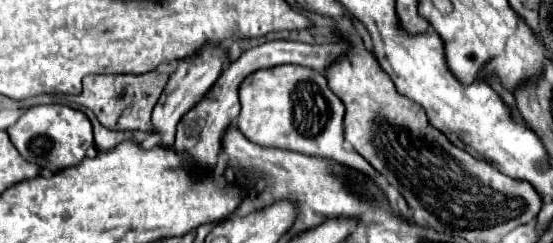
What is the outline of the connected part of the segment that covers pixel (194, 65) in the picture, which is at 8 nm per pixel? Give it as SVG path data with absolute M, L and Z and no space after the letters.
M205 46L197 56L193 56L191 60L181 60L177 70L171 74L155 110L153 110L153 126L157 132L161 132L161 144L163 146L173 146L175 142L175 126L181 120L181 116L185 112L189 112L189 108L195 106L195 102L199 102L215 84L215 80L219 78L225 62L227 62L227 54L223 52L221 56L215 56L213 50L219 46Z

